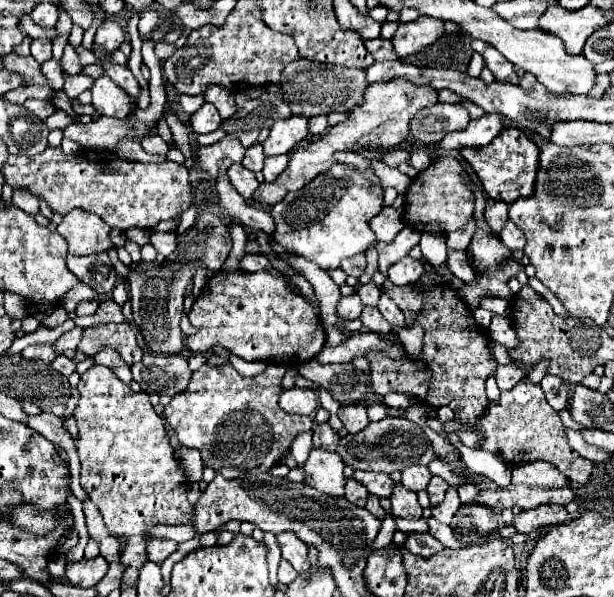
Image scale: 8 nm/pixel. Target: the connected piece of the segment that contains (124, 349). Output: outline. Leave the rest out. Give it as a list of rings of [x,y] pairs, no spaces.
[[[129,322],[99,324],[93,328],[87,328],[83,332],[83,340],[77,350],[85,352],[87,356],[95,356],[95,352],[99,352],[99,348],[105,348],[105,346],[115,348],[125,360],[125,364],[129,366],[133,366],[135,362],[141,362],[143,358],[143,350],[137,346],[135,332],[131,330]]]

